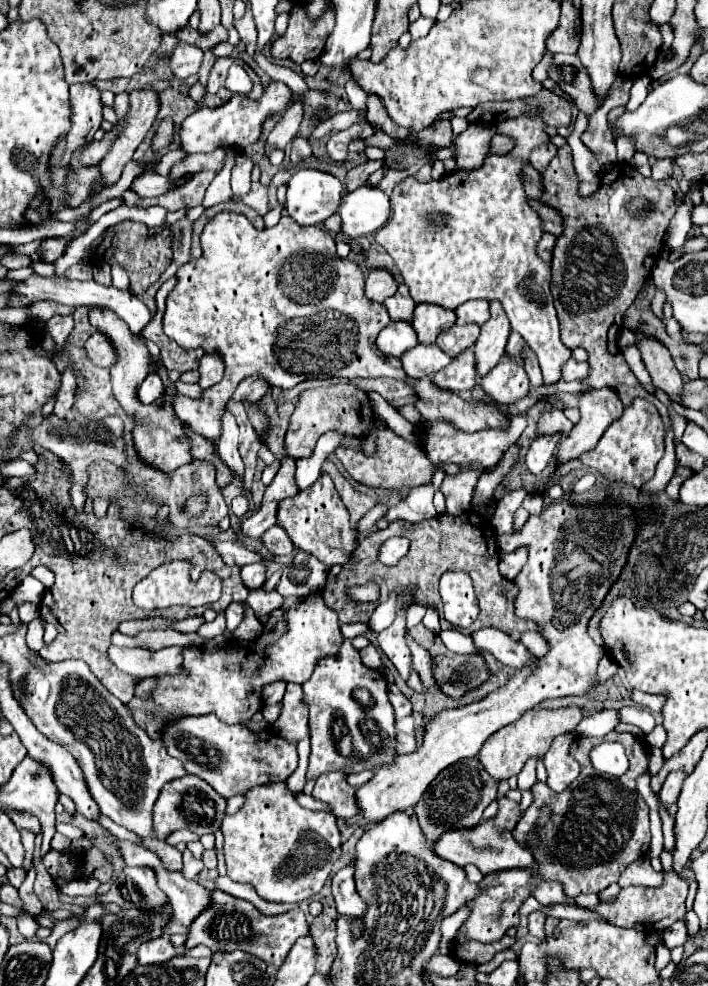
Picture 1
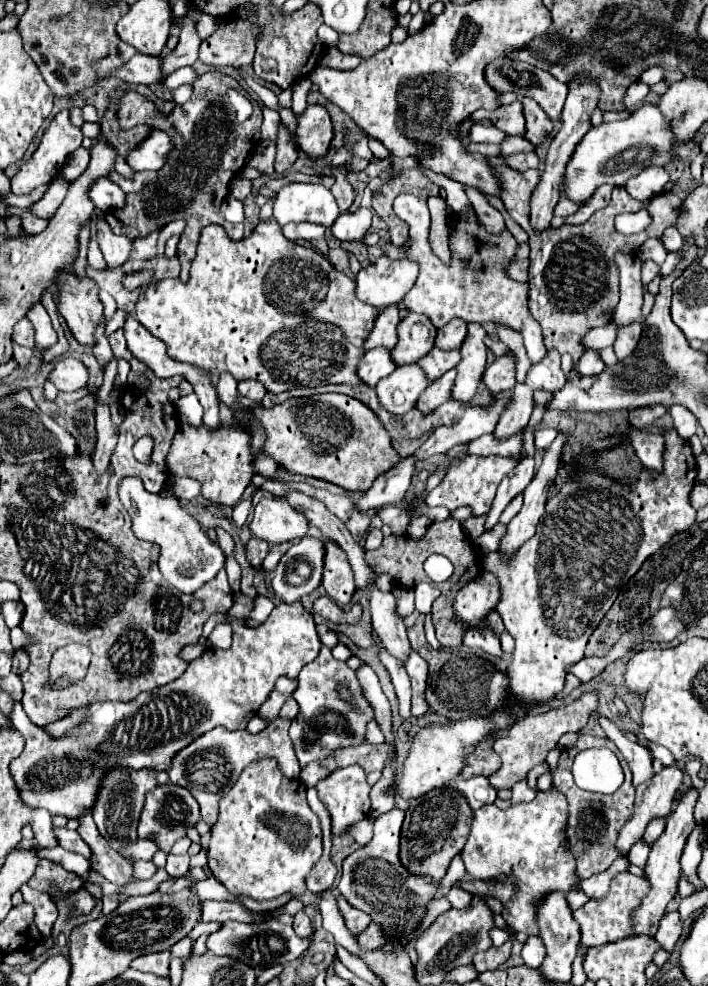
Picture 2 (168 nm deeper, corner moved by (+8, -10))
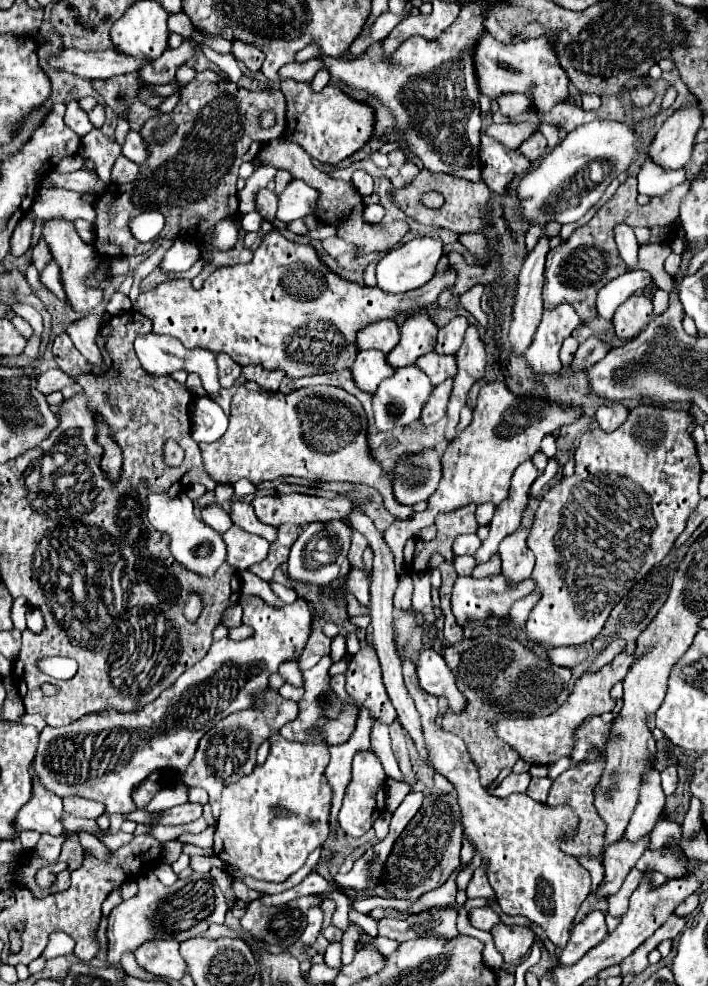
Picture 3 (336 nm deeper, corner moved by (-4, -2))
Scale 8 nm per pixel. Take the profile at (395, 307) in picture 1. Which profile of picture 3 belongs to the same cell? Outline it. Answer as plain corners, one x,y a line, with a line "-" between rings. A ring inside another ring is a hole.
381,320
377,324
369,324
369,328
363,328
357,334
357,350
379,350
379,352
391,352
399,342
399,326
393,320

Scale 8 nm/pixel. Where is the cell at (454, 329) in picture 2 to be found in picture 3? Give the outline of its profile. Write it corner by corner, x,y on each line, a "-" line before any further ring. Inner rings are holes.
457,316
447,326
443,326
439,330
439,336
437,336
435,352
439,352
439,354
455,354
457,348
461,346
461,340
465,336
467,326
469,326
469,322
467,322
465,316

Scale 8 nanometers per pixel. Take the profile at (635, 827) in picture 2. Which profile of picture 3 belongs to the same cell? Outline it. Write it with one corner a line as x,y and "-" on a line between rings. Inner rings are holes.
649,836
635,844
629,844
629,842
625,842
625,838
621,838
613,846
609,846
603,856
605,880
599,884
595,896
607,898
611,894
615,894
647,846
649,846

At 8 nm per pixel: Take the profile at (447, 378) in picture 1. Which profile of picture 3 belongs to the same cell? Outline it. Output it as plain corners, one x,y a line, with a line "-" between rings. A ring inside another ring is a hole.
445,380
443,384
433,388
433,394
427,400
427,406
423,406
423,412
421,412
421,418
419,418
419,422
423,426
433,426
445,416
445,406
449,402
451,384
453,384
453,380

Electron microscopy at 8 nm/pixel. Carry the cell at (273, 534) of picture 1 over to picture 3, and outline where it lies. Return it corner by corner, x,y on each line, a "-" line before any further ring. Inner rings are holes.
231,526
223,534
223,540
227,546
227,562
231,568
237,568
237,572
243,572
251,564
265,560
265,554
269,550
269,542
265,538
249,534
237,526

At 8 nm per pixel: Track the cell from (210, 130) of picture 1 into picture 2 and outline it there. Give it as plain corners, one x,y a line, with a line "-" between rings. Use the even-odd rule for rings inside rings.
153,130
151,136
139,144
127,158
127,164
137,170
161,170
169,156
169,148
173,148
173,140
163,130

